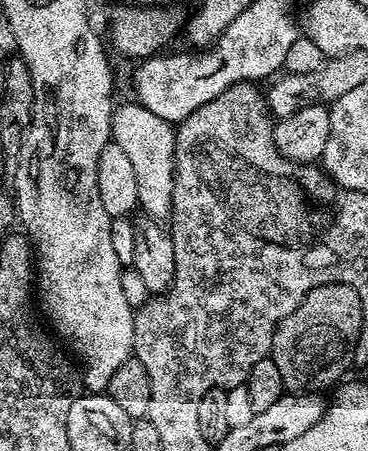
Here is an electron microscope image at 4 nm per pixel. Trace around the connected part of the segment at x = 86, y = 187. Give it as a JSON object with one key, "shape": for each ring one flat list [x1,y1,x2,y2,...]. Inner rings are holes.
{"shape":[[33,89,31,126,27,128,26,136,30,148,32,145,39,156,39,170,35,173,35,214,25,229,39,270,41,299,46,300,49,315,54,317,54,325,59,326,74,341,74,347,85,363,89,389,99,395,106,390,117,367,132,357,135,326,133,309,125,301,121,285,124,266,120,265,110,238,112,218,101,204,101,191,97,191,97,159,109,142,104,137,95,137,87,121,79,121,75,113,67,113,63,105,55,105,51,97,43,97,39,89],[43,105,47,105,51,113,39,121,39,109,43,109]]}

